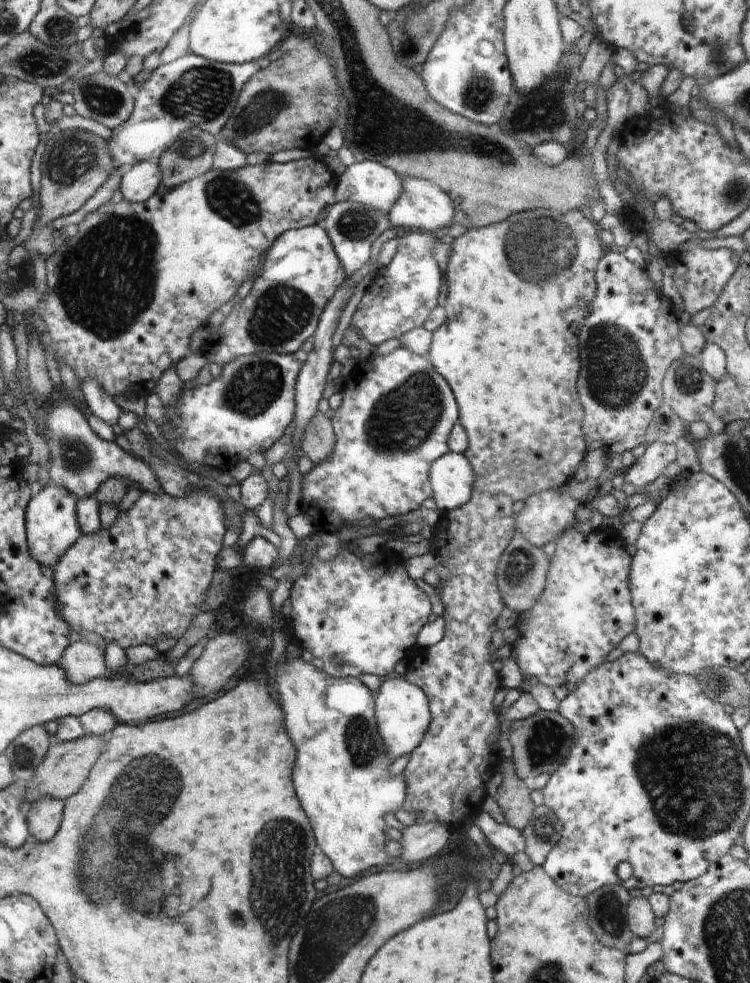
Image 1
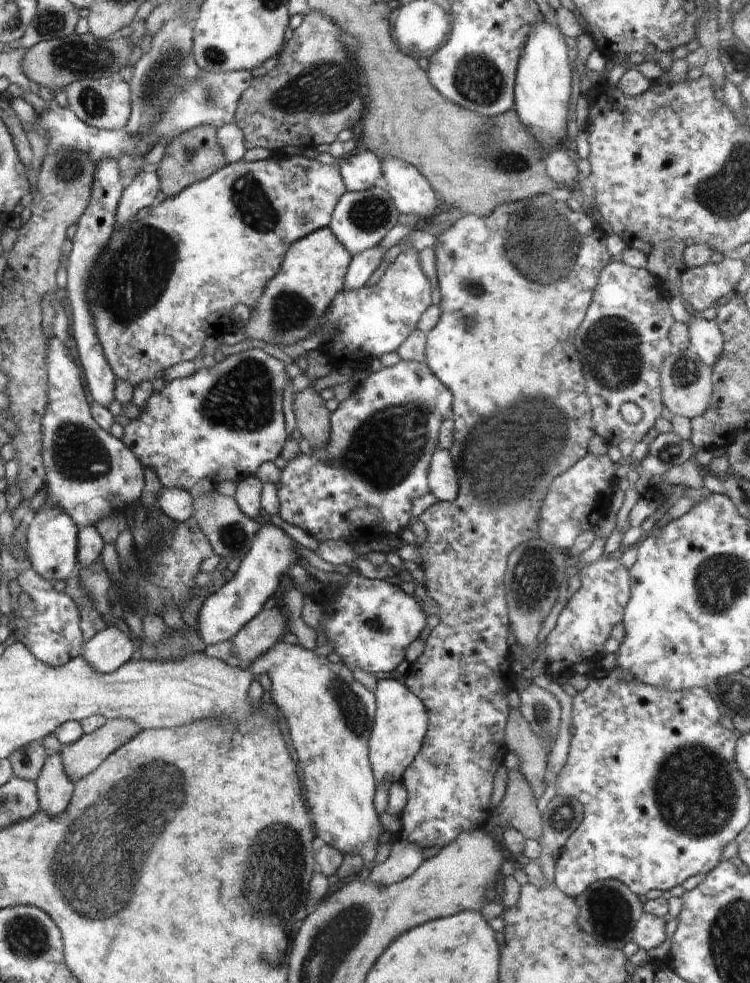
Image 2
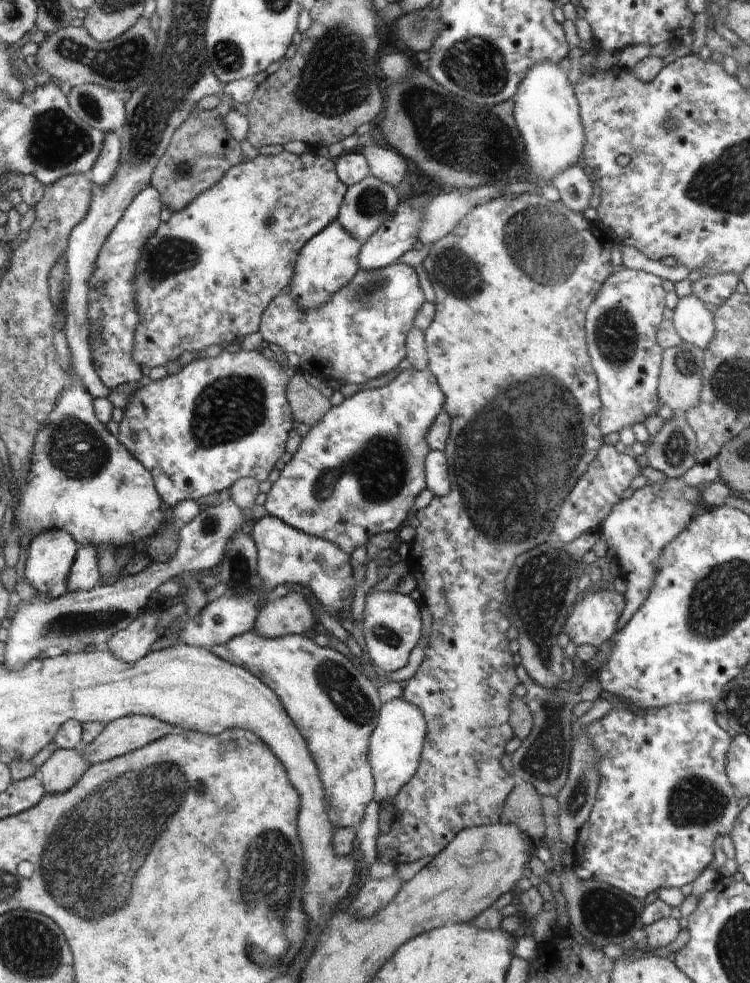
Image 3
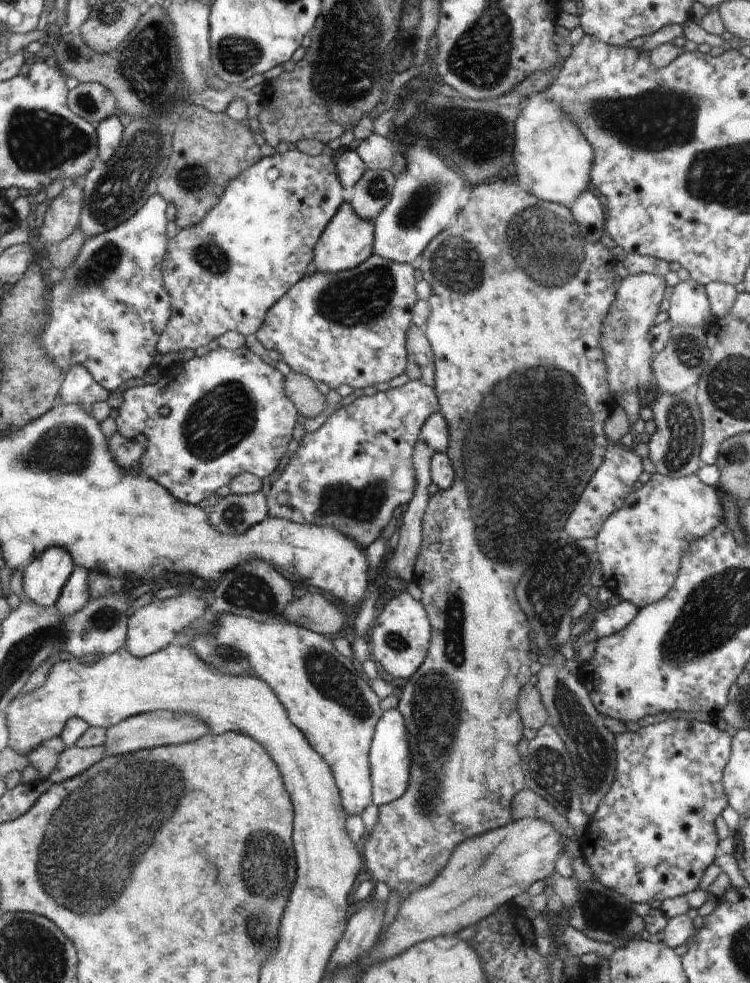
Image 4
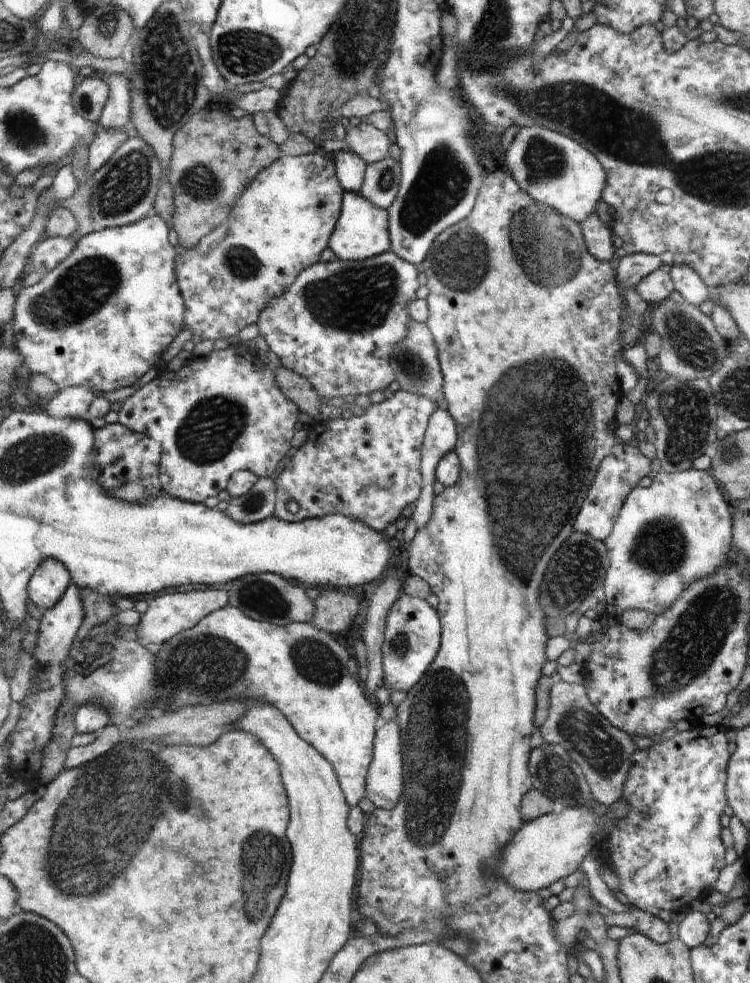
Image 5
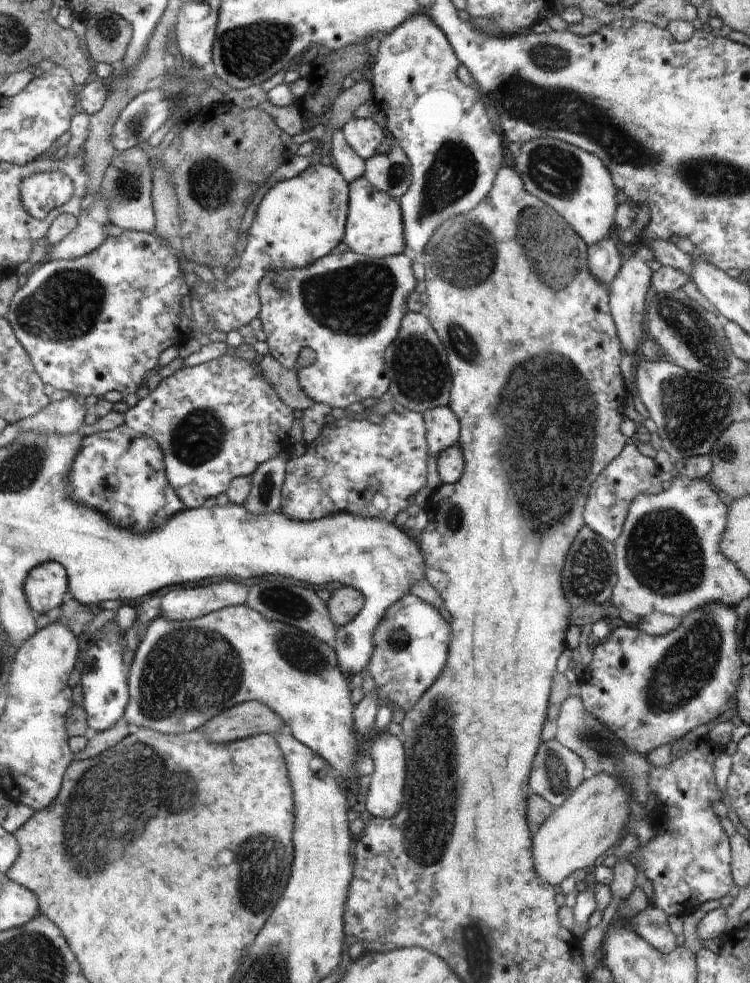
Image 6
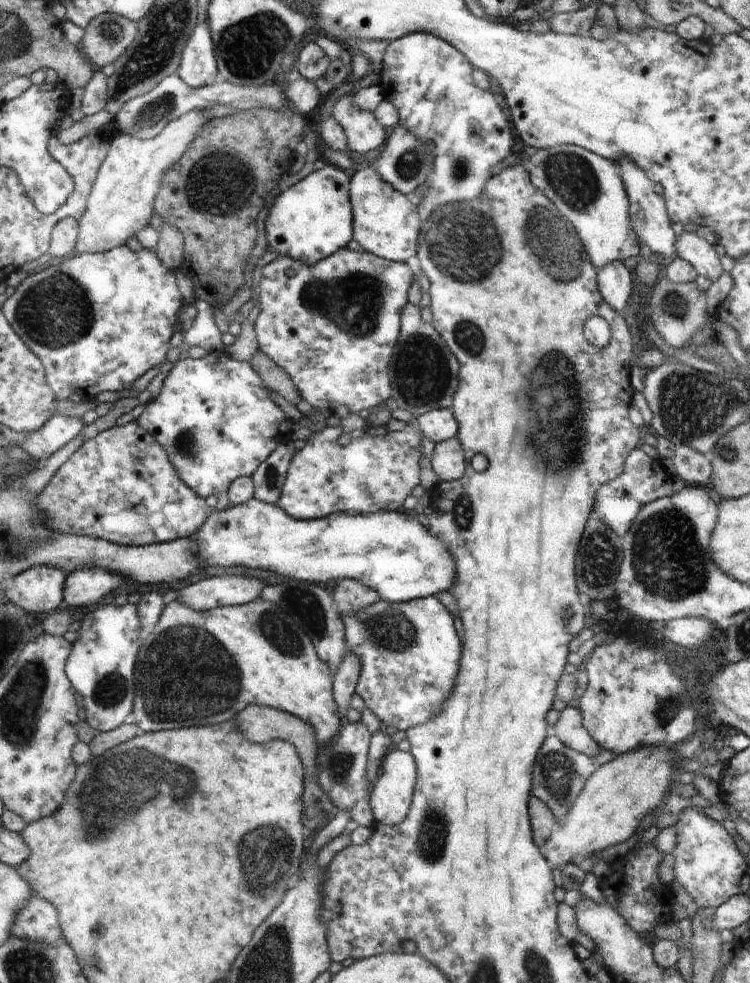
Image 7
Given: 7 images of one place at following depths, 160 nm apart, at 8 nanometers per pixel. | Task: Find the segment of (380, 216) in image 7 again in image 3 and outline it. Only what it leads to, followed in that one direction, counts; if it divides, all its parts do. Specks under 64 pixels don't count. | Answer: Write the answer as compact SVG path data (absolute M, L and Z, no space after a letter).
M332 221L324 234L316 234L312 242L304 247L304 254L300 254L300 262L296 261L294 288L289 295L296 297L303 307L317 307L326 304L344 285L348 285L360 271L359 254L363 243L348 232L340 221Z

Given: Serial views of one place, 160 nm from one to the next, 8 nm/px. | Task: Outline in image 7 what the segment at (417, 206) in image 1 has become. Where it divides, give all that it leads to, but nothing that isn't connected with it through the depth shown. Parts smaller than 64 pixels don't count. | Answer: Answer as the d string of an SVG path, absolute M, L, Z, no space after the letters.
M346 93L338 98L332 108L332 116L347 134L350 154L364 154L378 146L382 147L386 140L386 130L372 111L361 109L355 104L353 96L352 93Z

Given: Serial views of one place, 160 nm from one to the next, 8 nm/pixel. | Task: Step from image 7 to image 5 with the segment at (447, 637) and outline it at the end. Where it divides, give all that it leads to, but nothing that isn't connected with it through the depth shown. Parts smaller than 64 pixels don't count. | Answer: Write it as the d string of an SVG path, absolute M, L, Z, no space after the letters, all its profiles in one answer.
M401 590L386 615L381 646L383 682L388 690L408 692L422 680L440 648L441 630L439 614L430 606L428 598L411 597Z

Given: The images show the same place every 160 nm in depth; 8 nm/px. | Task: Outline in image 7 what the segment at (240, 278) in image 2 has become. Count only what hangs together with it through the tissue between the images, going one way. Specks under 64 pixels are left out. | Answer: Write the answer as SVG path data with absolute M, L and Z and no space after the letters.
M328 164L278 194L265 226L270 250L311 265L338 252L338 248L344 248L352 240L348 184L351 180L344 169Z

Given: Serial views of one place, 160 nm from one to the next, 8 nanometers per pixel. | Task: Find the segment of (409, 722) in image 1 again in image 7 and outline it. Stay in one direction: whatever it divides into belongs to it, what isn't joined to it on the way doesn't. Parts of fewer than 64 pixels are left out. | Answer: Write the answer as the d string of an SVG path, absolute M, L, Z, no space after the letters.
M392 746L382 763L382 774L377 777L371 790L371 809L374 811L376 822L394 826L399 825L408 814L416 781L418 781L418 765L413 754L401 751Z

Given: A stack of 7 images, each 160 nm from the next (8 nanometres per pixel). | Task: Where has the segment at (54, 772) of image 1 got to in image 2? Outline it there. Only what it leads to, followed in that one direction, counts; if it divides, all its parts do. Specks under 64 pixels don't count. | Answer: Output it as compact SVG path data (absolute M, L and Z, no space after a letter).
M108 719L99 730L86 732L79 741L64 745L59 756L63 759L68 778L78 781L90 776L112 753L135 738L140 730L138 724L132 720Z

